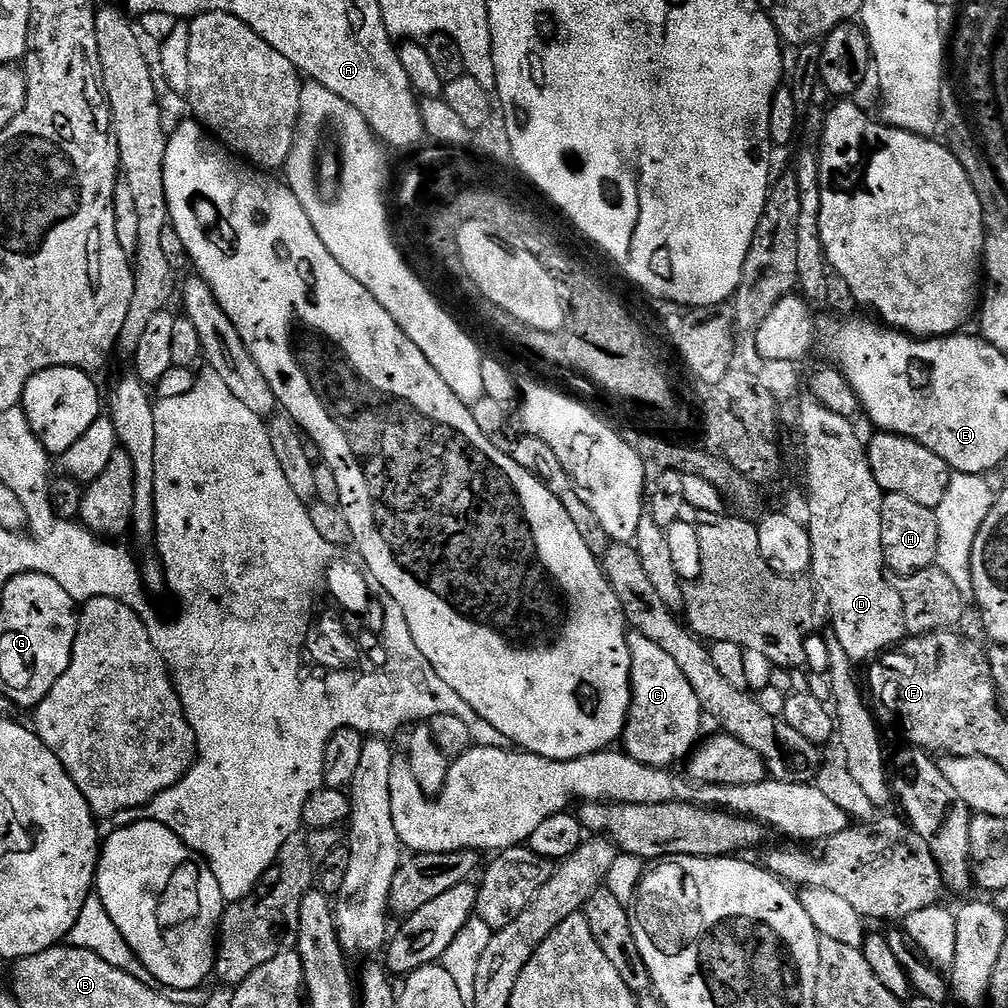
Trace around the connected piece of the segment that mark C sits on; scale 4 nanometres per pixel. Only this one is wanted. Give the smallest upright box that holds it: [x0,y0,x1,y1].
[622,631,701,768]

